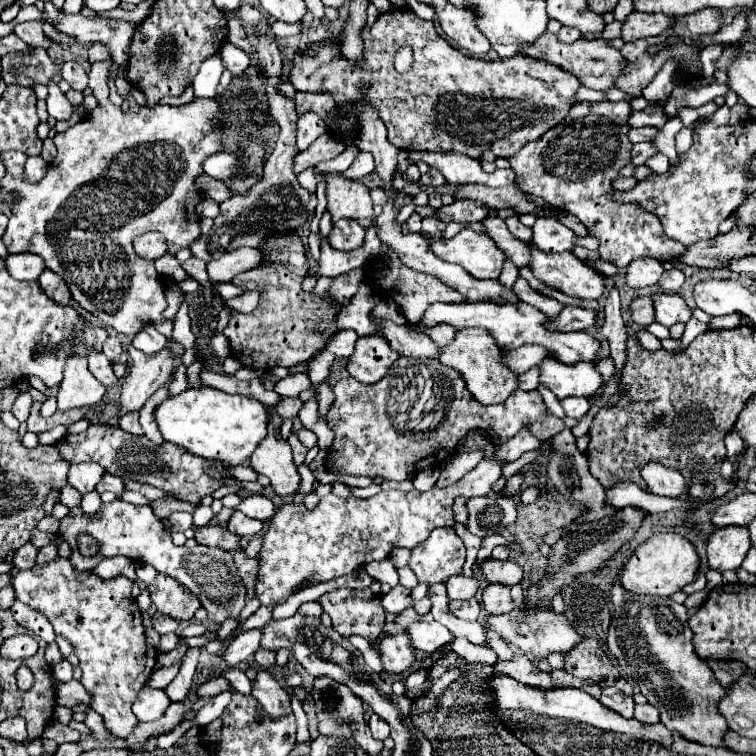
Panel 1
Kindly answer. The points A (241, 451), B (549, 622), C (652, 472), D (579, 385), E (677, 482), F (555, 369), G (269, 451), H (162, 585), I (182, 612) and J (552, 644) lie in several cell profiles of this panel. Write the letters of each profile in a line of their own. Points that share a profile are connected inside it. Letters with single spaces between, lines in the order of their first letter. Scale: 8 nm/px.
A
B J
C E
D F
G
H I

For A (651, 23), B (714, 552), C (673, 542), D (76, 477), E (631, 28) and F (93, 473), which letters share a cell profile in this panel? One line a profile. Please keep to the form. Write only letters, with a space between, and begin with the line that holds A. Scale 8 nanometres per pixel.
A E
B
C
D F

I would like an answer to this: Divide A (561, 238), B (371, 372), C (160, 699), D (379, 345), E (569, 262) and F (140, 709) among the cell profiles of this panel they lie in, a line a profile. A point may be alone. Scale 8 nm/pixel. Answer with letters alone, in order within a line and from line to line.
A
B D
C F
E

